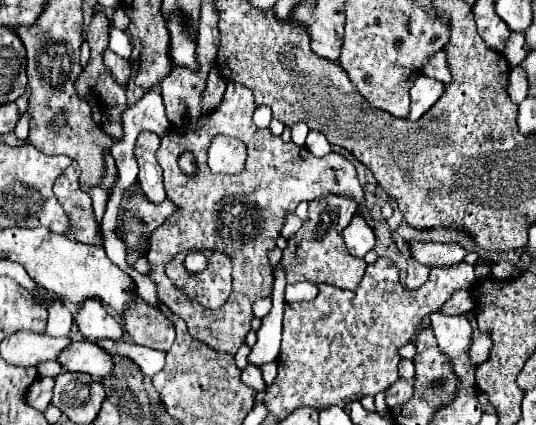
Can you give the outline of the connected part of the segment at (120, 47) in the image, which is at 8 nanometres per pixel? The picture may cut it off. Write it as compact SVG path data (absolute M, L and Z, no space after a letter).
M109 29L109 49L123 59L131 59L131 43L129 43L129 37L125 35L125 31Z

